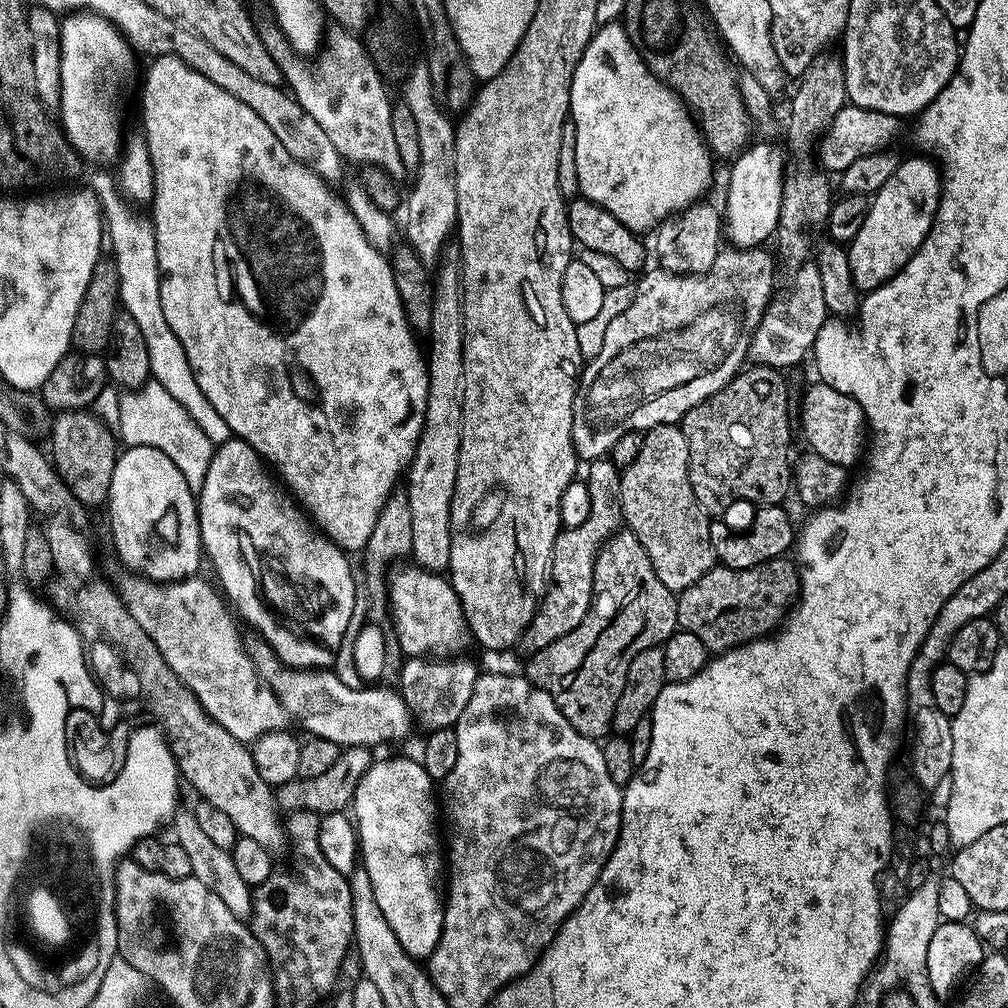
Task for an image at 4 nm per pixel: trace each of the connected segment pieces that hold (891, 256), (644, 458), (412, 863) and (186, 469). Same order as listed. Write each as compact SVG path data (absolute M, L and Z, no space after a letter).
M915 155L909 160L901 159L894 174L871 197L866 222L862 222L858 234L847 245L850 274L861 293L873 292L904 269L918 246L922 246L936 217L942 195L941 169L931 159Z
M659 424L643 433L643 437L642 450L638 451L634 462L623 469L620 477L622 520L626 528L637 536L638 542L642 542L654 566L654 574L662 578L662 586L679 594L694 586L694 582L698 582L698 578L702 578L702 574L709 572L717 563L716 551L712 548L710 538L710 516L700 507L690 486L690 446L686 442L683 427L680 424Z
M377 759L362 774L358 790L350 805L356 811L356 832L360 835L362 867L370 874L370 886L374 886L374 898L382 910L382 918L390 922L394 938L402 944L406 954L427 958L438 946L438 938L444 925L444 902L442 895L442 832L436 829L438 820L438 796L432 793L434 782L426 774L419 759Z
M149 379L140 388L121 391L120 404L119 439L128 446L154 446L154 450L162 450L162 454L182 470L186 486L190 486L192 492L200 493L202 482L206 482L206 470L210 470L214 445L210 438L206 438L198 422L194 422L194 418L182 410L182 405L167 390L162 390L154 379Z

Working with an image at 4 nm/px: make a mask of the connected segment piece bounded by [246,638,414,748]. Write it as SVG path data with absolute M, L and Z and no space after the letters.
M265 640L247 641L246 651L254 662L261 680L282 702L289 717L305 728L309 737L329 739L341 746L353 748L359 744L377 746L391 740L404 740L412 732L414 717L395 687L361 686L351 688L332 670L290 668L276 657Z

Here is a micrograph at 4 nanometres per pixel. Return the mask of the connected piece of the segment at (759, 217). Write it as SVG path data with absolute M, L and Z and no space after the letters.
M749 146L731 161L732 169L728 172L728 193L722 203L722 232L729 245L738 248L757 248L767 245L775 237L776 228L780 224L780 208L784 204L786 180L784 184L784 160L780 156L772 156L768 148Z

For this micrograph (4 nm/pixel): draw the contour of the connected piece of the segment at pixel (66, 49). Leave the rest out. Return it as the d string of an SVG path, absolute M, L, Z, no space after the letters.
M78 11L65 15L60 20L60 57L62 58L62 82L60 83L59 127L68 138L69 144L80 153L85 161L93 160L104 164L107 160L115 161L122 152L120 140L120 116L116 113L116 95L120 92L120 83L124 72L132 68L134 49L125 40L123 34L104 16L91 12Z

